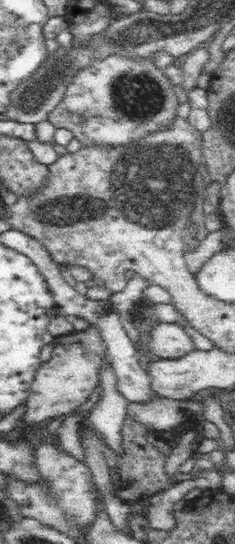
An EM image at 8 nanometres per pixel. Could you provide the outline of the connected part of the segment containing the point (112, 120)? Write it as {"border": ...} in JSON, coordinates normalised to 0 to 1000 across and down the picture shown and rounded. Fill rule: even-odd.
{"border":[[[451,103],[443,110],[404,110],[379,125],[336,131],[306,143],[306,151],[285,158],[268,188],[204,210],[204,222],[230,230],[238,239],[298,241],[357,270],[383,263],[523,267],[570,261],[574,256],[604,254],[630,243],[723,232],[732,221],[749,217],[762,193],[732,167],[736,156],[740,149],[698,140],[694,129],[664,125],[647,108]]]}

